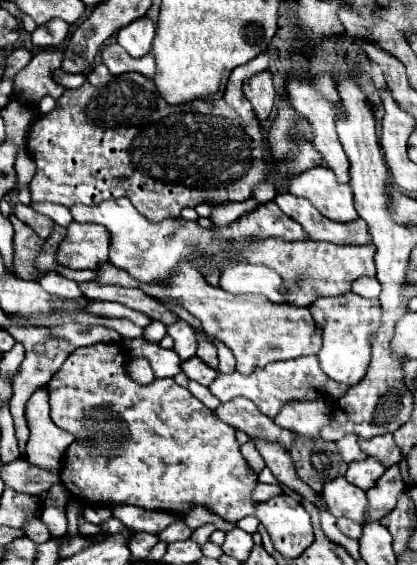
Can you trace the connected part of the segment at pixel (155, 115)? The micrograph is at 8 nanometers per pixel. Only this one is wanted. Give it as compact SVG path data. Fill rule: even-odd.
M262 54L256 56L254 60L246 62L244 66L240 66L238 70L232 72L230 80L228 80L228 86L226 86L226 92L220 100L192 100L192 102L186 102L186 104L168 104L160 94L158 90L154 88L154 82L138 72L126 72L126 74L120 74L120 76L112 76L108 72L108 68L104 64L98 64L94 66L88 74L86 74L86 80L80 88L76 90L66 90L58 102L56 102L56 108L38 118L32 128L30 128L30 134L28 134L28 140L26 140L26 148L28 148L28 154L30 158L36 162L36 174L30 182L30 192L32 192L32 200L50 200L50 202L56 202L56 204L64 204L64 206L72 206L72 204L88 204L88 206L94 206L94 204L100 204L104 200L110 200L110 198L120 198L120 196L126 196L132 200L132 204L148 218L148 220L166 220L166 218L178 218L180 216L180 210L190 206L198 206L198 204L220 204L220 202L228 202L228 200L246 200L250 198L250 190L254 184L258 184L260 180L264 180L266 172L268 172L268 164L266 164L266 142L264 142L264 136L262 136L262 130L260 130L260 122L256 120L254 116L254 110L250 106L250 102L246 100L244 92L242 92L242 84L248 76L254 76L262 70L268 68L268 62L262 62Z

